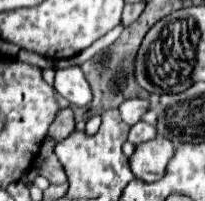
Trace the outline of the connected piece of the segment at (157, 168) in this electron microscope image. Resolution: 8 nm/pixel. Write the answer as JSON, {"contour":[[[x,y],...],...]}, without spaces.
{"contour":[[[155,137],[147,143],[141,143],[135,147],[135,153],[131,155],[131,171],[137,179],[145,183],[159,181],[165,175],[165,169],[169,165],[169,159],[173,157],[175,147],[165,137]]]}

